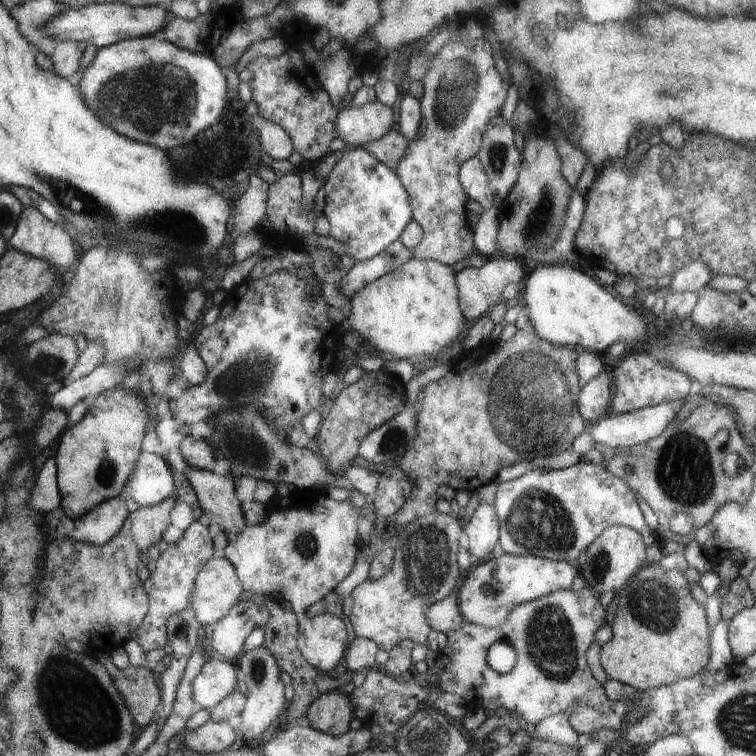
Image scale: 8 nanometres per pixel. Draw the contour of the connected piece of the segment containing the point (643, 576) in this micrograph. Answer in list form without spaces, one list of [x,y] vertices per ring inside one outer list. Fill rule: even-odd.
[[[646,562],[619,590],[615,616],[613,636],[600,646],[599,663],[606,679],[644,690],[687,678],[706,666],[711,627],[703,606],[692,598],[683,571],[662,570]],[[659,622],[661,630],[657,630]]]

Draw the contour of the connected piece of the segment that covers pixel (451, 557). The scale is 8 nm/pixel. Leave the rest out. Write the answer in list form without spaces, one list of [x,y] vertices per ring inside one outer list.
[[[432,511],[430,514],[421,516],[411,520],[404,528],[401,528],[394,537],[394,559],[391,560],[391,566],[387,572],[380,578],[370,580],[366,579],[358,586],[355,586],[350,592],[351,608],[349,615],[344,615],[353,627],[355,637],[362,637],[371,640],[377,649],[388,653],[395,644],[399,644],[401,640],[409,640],[413,643],[425,645],[430,627],[425,622],[427,610],[442,600],[447,594],[450,594],[462,577],[458,573],[456,564],[456,555],[461,546],[461,526],[455,518],[451,518],[448,514],[440,514]]]

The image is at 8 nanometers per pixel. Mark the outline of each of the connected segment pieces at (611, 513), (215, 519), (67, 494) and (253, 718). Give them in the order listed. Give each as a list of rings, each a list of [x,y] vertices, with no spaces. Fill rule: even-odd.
[[[577,462],[563,470],[531,470],[523,476],[501,482],[495,490],[491,510],[497,516],[499,535],[494,548],[489,556],[499,558],[501,554],[545,556],[553,560],[575,560],[579,552],[585,548],[611,524],[629,526],[639,532],[646,546],[653,545],[656,541],[654,532],[647,528],[643,521],[643,514],[638,506],[638,501],[617,476],[610,474],[603,466],[591,462]]]
[[[195,468],[187,470],[187,478],[199,496],[201,507],[208,513],[212,523],[218,525],[218,532],[227,532],[230,539],[237,538],[248,523],[242,502],[236,494],[236,479]],[[238,528],[242,528],[239,533]]]
[[[117,386],[97,397],[83,420],[60,436],[53,457],[59,466],[61,507],[67,516],[83,518],[99,504],[122,495],[142,456],[141,442],[147,436],[149,416],[146,401],[136,391]]]
[[[261,645],[258,648],[243,653],[243,655],[236,661],[242,673],[242,679],[247,685],[247,703],[245,709],[241,714],[240,726],[237,729],[240,741],[247,744],[255,744],[264,738],[263,730],[267,726],[271,726],[271,722],[275,718],[281,716],[283,708],[285,708],[285,698],[283,698],[283,684],[279,680],[279,668],[277,662],[274,660],[273,654]]]

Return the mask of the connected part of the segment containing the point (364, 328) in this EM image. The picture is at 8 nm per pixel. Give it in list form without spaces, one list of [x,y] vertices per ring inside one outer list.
[[[409,258],[407,262],[395,270],[383,274],[380,278],[369,282],[367,286],[355,292],[349,302],[349,318],[342,322],[346,328],[353,328],[363,338],[367,338],[375,346],[374,354],[380,354],[391,359],[409,359],[417,354],[437,352],[451,340],[461,338],[461,326],[468,324],[461,318],[459,298],[454,282],[454,272],[451,266],[432,259]]]

